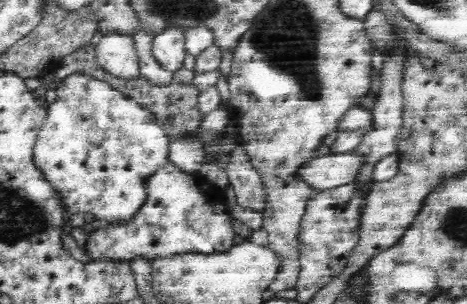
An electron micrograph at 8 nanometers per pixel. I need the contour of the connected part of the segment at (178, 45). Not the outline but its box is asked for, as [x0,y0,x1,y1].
[152,25,186,72]

